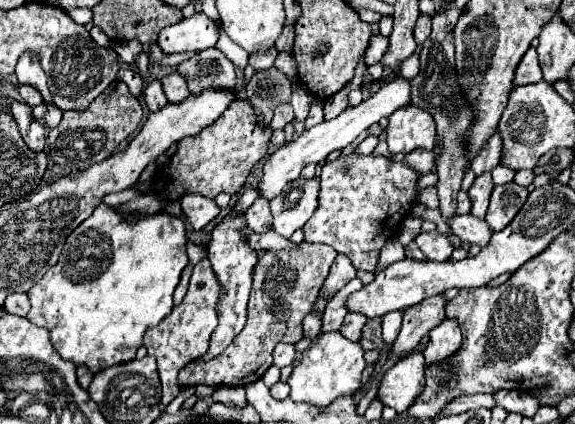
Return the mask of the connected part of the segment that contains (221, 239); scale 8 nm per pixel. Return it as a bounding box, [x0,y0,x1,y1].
[197,214,257,362]

